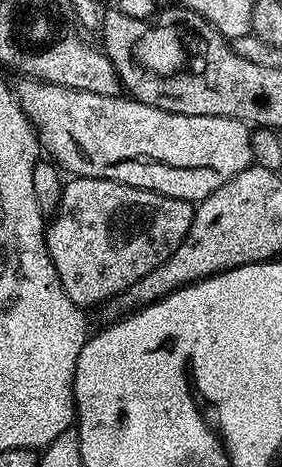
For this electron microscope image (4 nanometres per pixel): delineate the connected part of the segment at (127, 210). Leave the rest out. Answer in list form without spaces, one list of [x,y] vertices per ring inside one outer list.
[[[71,177],[64,182],[59,208],[53,213],[55,219],[46,224],[47,252],[61,277],[65,293],[81,309],[94,303],[103,303],[107,298],[118,297],[125,288],[133,285],[145,273],[157,269],[181,245],[189,233],[189,225],[195,216],[195,207],[190,199],[178,199],[140,187],[130,187],[108,179],[81,179]]]

